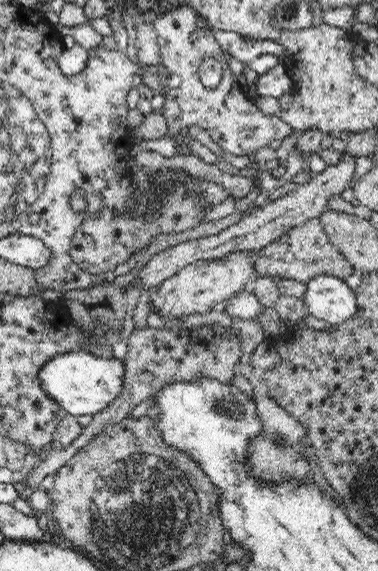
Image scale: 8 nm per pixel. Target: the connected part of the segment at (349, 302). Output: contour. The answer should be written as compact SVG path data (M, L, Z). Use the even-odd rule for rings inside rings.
M314 276L306 283L304 300L312 316L340 325L358 316L356 293L337 276Z

